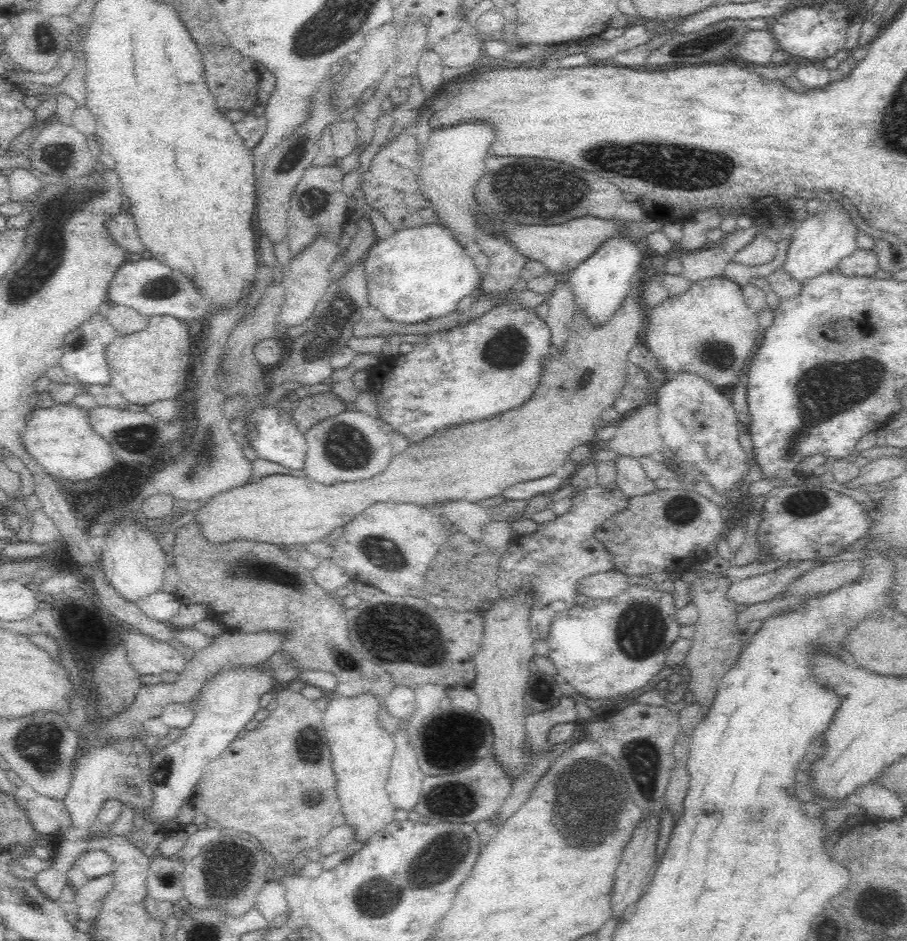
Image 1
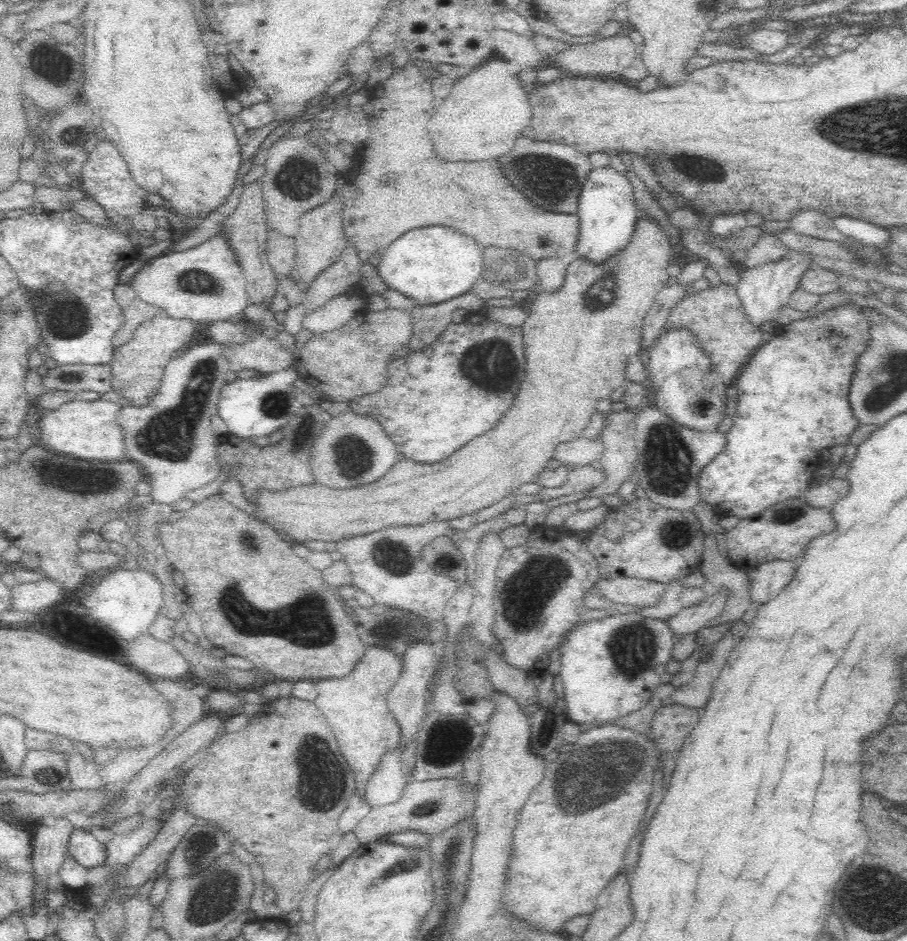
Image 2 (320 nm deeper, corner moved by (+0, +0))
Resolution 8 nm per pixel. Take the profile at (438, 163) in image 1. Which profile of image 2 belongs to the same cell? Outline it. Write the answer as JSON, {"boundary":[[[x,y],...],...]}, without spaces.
{"boundary":[[[501,56],[489,57],[480,66],[468,69],[466,75],[455,81],[450,96],[436,104],[442,106],[428,116],[428,134],[436,154],[444,160],[498,158],[514,148],[516,138],[532,118],[528,94],[518,82],[518,76],[506,70]]]}

